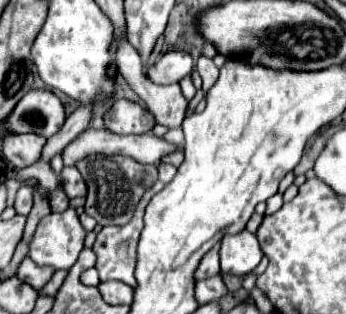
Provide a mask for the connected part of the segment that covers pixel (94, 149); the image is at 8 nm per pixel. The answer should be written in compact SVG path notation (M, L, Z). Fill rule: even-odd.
M85 129L63 149L63 163L73 167L89 155L127 155L139 163L159 163L159 159L173 151L175 145L167 143L153 133L143 135L117 135L107 129Z

